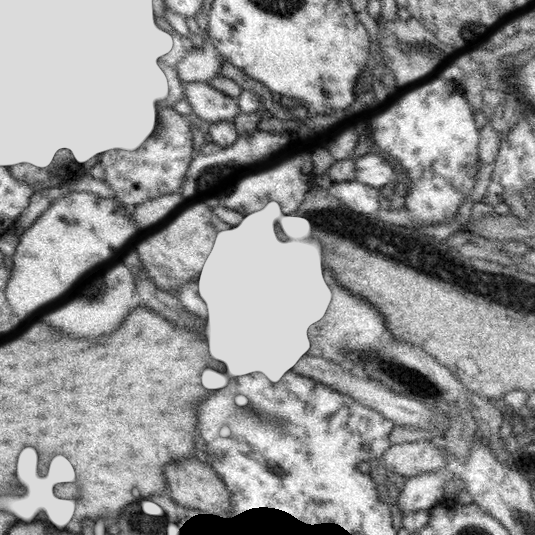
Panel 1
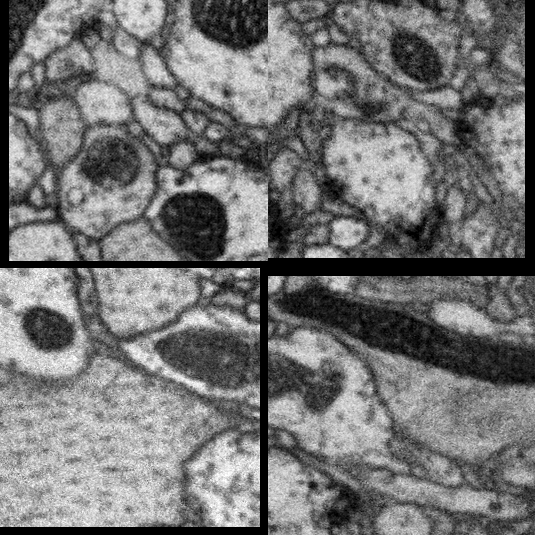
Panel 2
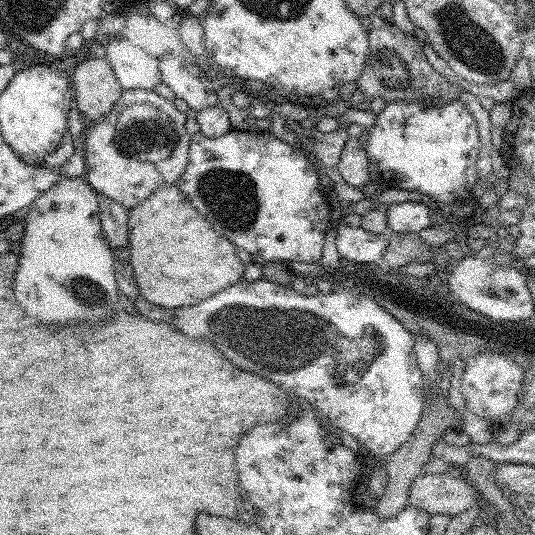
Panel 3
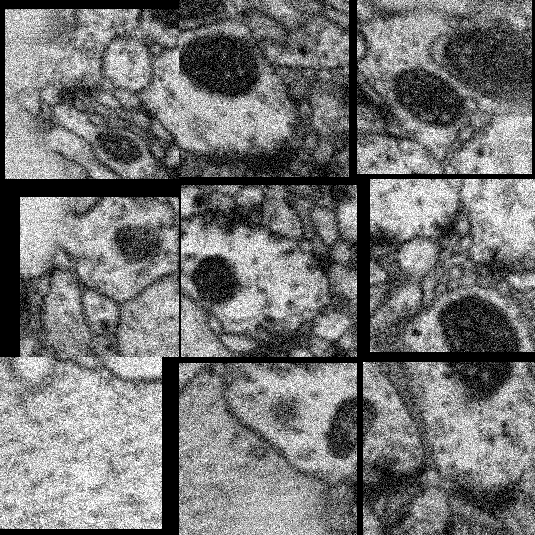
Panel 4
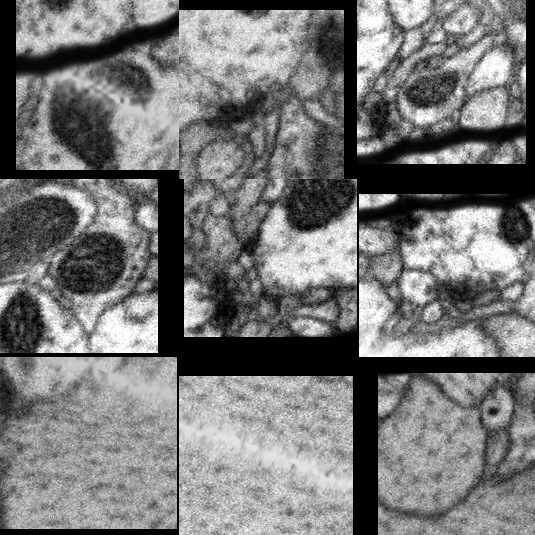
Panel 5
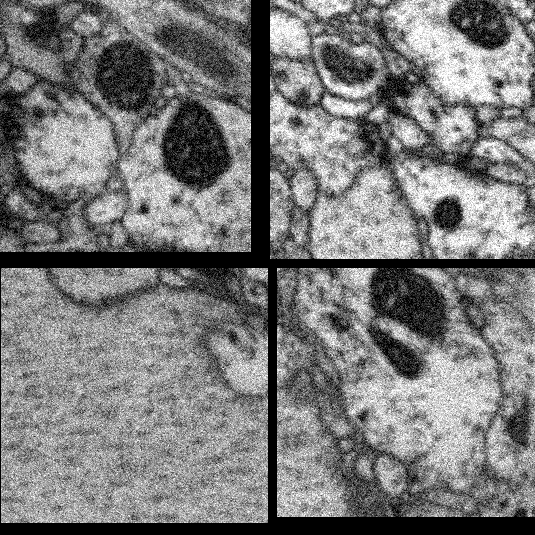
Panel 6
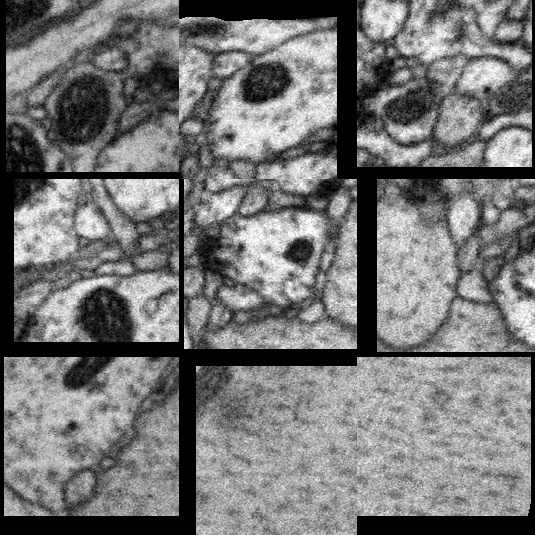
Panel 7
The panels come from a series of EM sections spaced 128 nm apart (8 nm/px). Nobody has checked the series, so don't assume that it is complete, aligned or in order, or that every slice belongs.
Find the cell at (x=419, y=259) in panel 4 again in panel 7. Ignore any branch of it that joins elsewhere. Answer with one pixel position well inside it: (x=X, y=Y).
(x=89, y=223)

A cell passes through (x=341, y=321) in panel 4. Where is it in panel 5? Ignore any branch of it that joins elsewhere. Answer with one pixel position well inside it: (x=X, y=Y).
(x=417, y=288)

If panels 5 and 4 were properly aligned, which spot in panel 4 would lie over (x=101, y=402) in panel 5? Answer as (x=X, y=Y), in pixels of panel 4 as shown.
(x=268, y=473)

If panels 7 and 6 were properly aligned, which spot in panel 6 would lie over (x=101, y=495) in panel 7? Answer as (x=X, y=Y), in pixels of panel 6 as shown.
(x=366, y=476)

